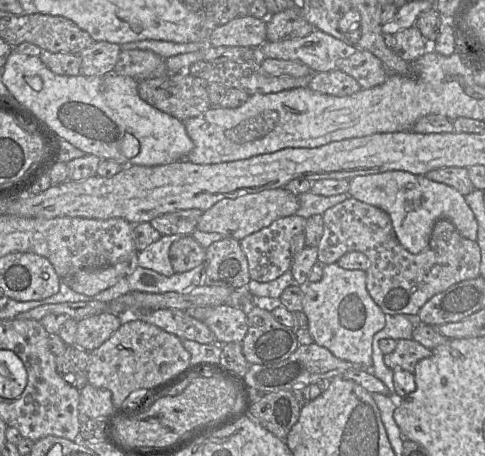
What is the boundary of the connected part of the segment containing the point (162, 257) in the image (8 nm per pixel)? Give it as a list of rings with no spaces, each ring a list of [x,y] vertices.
[[[162,235],[159,240],[136,253],[136,265],[152,269],[164,276],[173,275],[175,272],[170,262],[169,249],[171,244],[181,236],[185,235]]]

